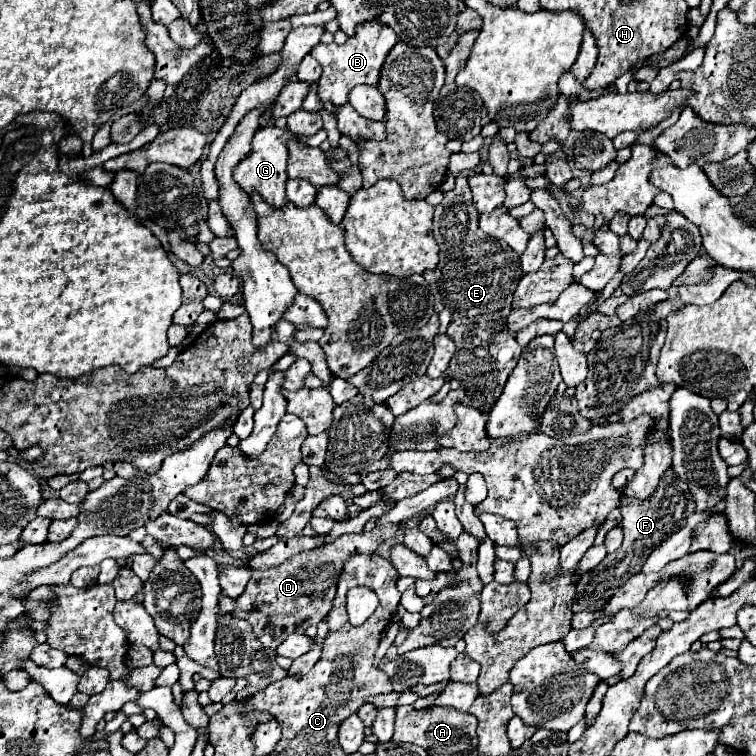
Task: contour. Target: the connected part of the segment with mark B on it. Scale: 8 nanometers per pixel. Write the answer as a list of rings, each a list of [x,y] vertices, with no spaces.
[[[362,23],[360,27],[356,27],[356,35],[348,37],[348,41],[344,45],[336,45],[336,43],[316,45],[310,53],[322,65],[322,77],[318,83],[320,101],[322,103],[332,101],[334,105],[344,105],[344,103],[348,103],[348,91],[354,85],[366,83],[366,85],[376,87],[384,57],[396,45],[396,41],[398,41],[398,37],[392,31],[392,27],[384,27],[384,23]]]

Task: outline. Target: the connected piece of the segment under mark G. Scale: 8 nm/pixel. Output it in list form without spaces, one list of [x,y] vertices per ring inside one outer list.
[[[268,125],[264,129],[258,129],[252,139],[252,151],[246,159],[242,159],[236,165],[234,181],[246,191],[258,191],[272,207],[282,207],[286,203],[286,163],[288,163],[288,139],[292,139],[292,133],[288,129],[280,129],[276,125]]]

